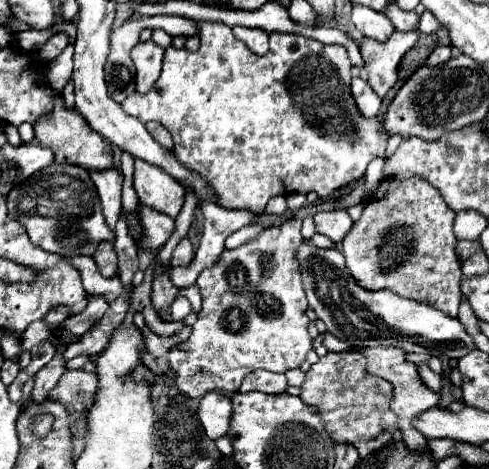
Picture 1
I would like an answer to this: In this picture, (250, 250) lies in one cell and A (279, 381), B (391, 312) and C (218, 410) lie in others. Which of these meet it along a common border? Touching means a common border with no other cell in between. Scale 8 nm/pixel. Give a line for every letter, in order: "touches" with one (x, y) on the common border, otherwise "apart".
A: touches (256, 370)
B: touches (300, 274)
C: touches (215, 391)

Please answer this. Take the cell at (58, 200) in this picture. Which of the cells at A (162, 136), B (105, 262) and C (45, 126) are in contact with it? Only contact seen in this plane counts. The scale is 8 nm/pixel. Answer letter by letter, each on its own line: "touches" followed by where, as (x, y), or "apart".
A: apart
B: touches (99, 243)
C: touches (72, 164)

